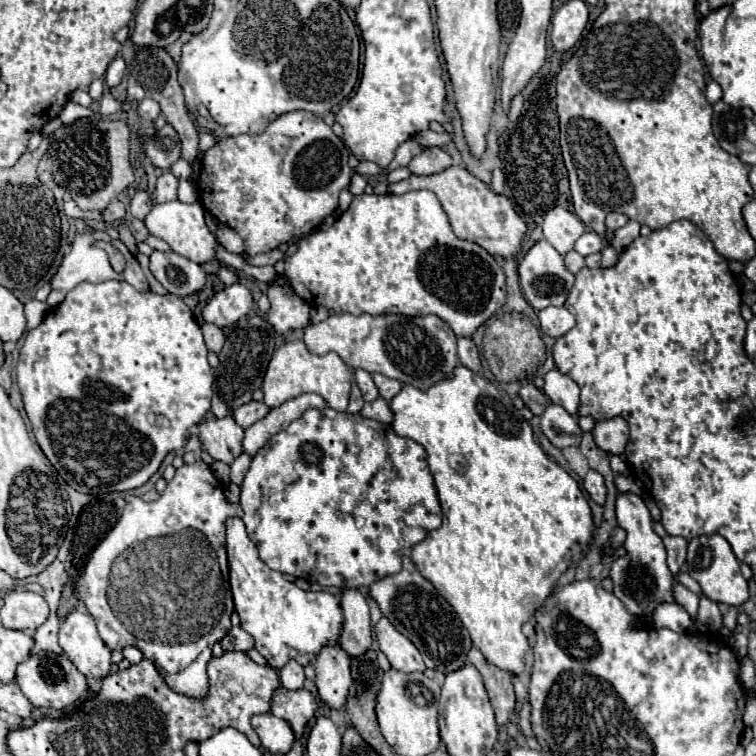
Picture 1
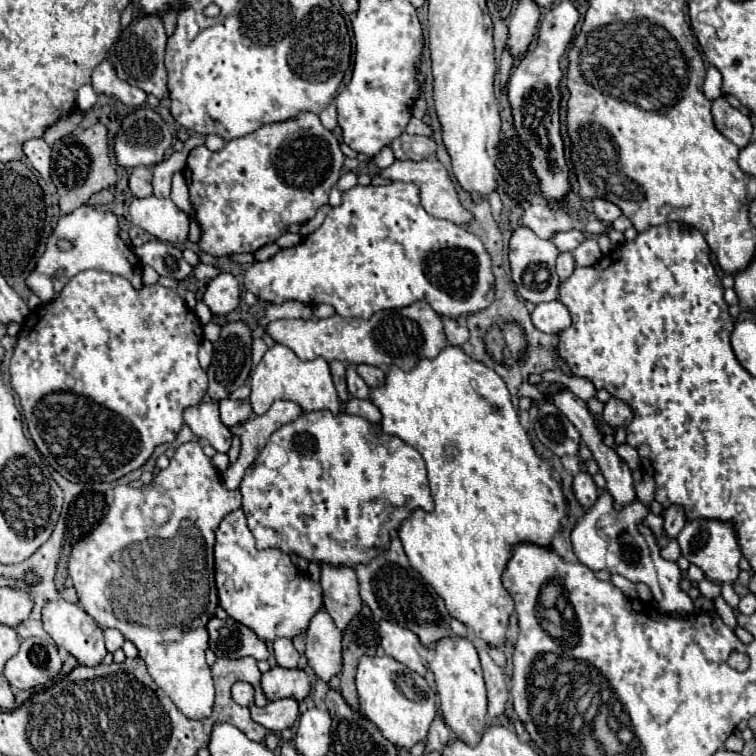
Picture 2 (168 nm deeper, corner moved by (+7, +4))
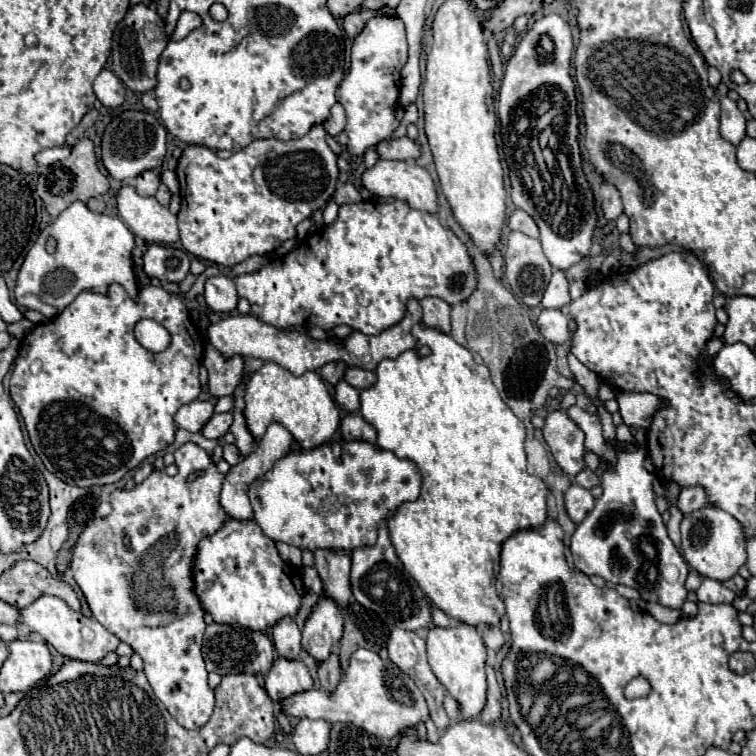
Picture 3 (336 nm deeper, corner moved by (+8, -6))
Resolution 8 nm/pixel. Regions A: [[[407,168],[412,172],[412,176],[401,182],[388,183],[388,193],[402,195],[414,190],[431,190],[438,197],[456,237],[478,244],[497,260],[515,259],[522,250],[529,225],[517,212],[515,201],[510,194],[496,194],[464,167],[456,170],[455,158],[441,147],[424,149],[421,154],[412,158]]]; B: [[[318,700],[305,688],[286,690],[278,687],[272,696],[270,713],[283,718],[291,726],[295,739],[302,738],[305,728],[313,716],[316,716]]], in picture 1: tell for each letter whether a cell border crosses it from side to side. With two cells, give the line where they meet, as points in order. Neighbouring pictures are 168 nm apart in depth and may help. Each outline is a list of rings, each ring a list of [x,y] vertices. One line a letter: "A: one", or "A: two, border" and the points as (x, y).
A: two, border (454, 166), (450, 165), (430, 175), (412, 174)
B: one

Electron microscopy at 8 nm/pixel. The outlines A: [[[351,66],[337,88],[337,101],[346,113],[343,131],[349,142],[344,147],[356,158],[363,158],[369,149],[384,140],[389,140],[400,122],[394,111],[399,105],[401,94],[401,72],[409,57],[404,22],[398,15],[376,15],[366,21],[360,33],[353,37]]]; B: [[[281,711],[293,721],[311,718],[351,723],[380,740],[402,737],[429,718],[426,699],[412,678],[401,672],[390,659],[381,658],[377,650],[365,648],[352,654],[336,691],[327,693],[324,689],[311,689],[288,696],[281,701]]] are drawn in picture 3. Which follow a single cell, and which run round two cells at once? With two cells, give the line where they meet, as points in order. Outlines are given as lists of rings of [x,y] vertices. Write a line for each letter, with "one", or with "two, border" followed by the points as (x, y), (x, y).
A: one
B: one

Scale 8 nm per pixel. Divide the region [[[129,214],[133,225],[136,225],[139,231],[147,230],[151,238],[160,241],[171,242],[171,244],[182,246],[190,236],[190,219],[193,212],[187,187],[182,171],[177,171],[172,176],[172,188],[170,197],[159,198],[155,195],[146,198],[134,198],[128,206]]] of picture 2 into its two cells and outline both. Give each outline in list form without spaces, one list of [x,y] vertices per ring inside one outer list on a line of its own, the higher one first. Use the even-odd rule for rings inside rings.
[[[177,171],[172,176],[172,188],[170,192],[171,201],[175,203],[177,208],[184,211],[185,214],[192,215],[193,207],[189,197],[189,189],[187,187],[182,171]]]
[[[155,195],[146,198],[132,197],[128,206],[128,211],[131,215],[133,225],[136,225],[141,232],[147,230],[147,232],[151,234],[148,235],[151,238],[182,246],[190,236],[191,216],[177,208],[175,203],[171,201],[171,197],[159,198]]]

